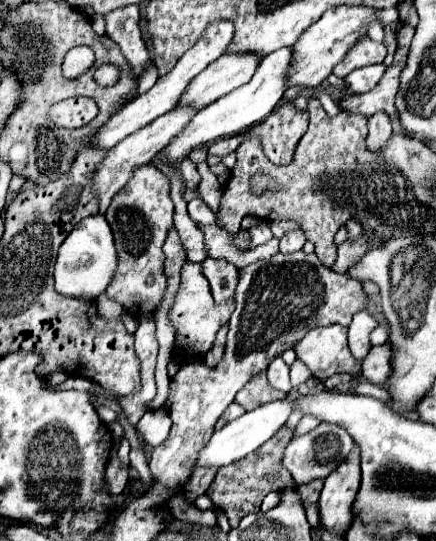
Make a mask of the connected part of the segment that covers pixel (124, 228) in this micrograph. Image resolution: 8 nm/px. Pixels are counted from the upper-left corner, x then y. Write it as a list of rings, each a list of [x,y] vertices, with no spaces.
[[[141,165],[133,169],[133,175],[127,181],[125,189],[121,189],[121,193],[117,193],[117,197],[113,197],[111,205],[107,207],[105,219],[113,231],[119,255],[117,277],[113,279],[113,285],[109,285],[105,295],[119,303],[125,313],[129,313],[137,321],[141,317],[155,315],[167,289],[167,277],[163,273],[165,257],[161,247],[167,239],[169,229],[173,227],[169,179],[153,165]]]

